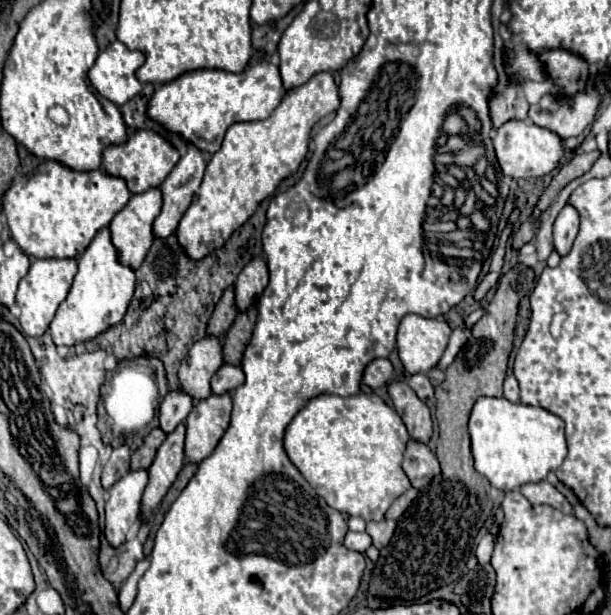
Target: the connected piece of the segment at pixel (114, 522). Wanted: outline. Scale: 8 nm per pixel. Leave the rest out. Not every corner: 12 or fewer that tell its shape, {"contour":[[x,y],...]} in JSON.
{"contour":[[128,471],[106,501],[104,537],[120,547],[138,521],[146,471]]}

